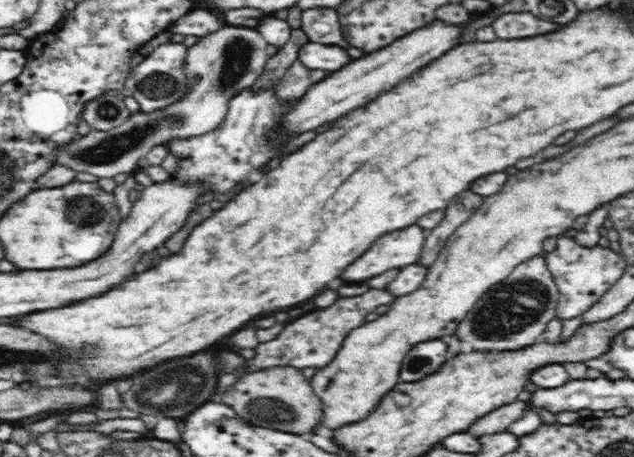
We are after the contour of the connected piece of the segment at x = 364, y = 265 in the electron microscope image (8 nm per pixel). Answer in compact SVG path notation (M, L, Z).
M417 225L387 233L385 237L381 237L381 241L375 241L353 265L349 265L349 269L341 273L341 279L365 281L383 271L415 263L421 249L424 249L426 234Z

